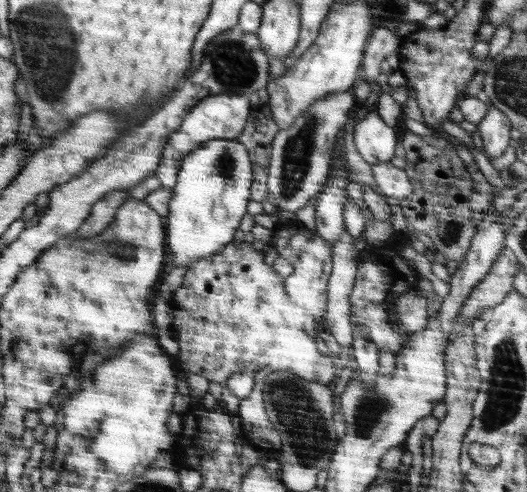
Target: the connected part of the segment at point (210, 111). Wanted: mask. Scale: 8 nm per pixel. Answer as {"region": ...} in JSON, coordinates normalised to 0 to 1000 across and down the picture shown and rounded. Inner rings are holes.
{"region":[[[414,191],[412,195],[393,195],[381,209],[372,211],[351,236],[342,260],[323,274],[321,289],[315,291],[306,335],[292,352],[304,366],[306,382],[323,386],[336,378],[336,362],[349,337],[349,327],[361,311],[374,307],[389,291],[402,289],[406,283],[448,283],[450,276],[455,276],[455,268],[467,256],[471,236],[474,236],[471,193]]]}

